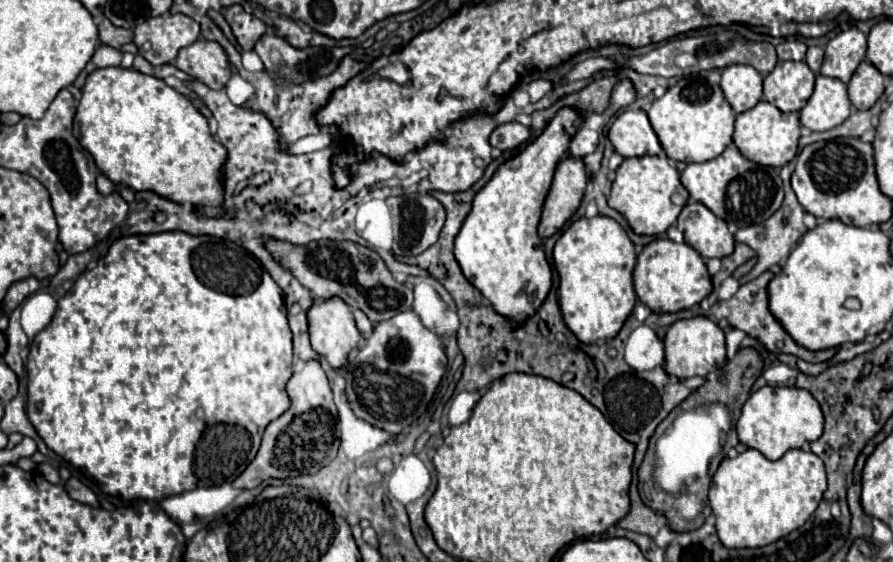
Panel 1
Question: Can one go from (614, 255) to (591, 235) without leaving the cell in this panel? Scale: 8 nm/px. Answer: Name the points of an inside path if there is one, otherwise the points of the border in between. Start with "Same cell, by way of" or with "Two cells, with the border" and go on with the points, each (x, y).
Same cell, by way of (603, 244)

